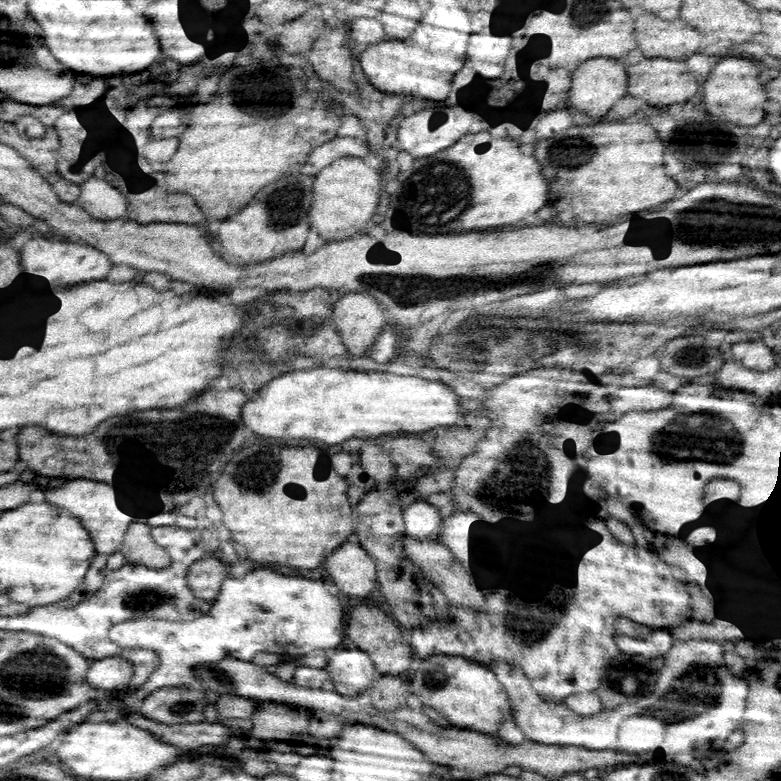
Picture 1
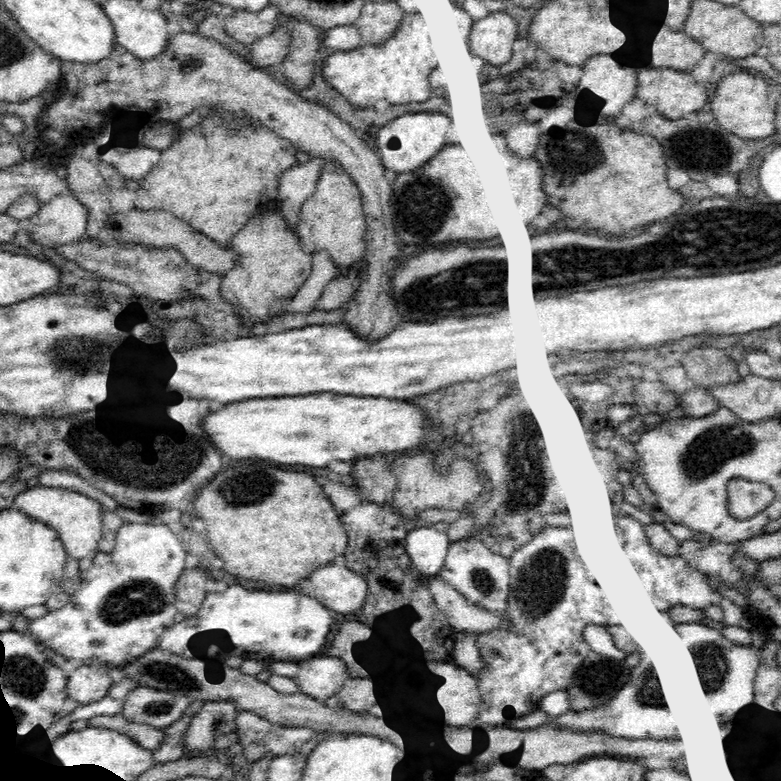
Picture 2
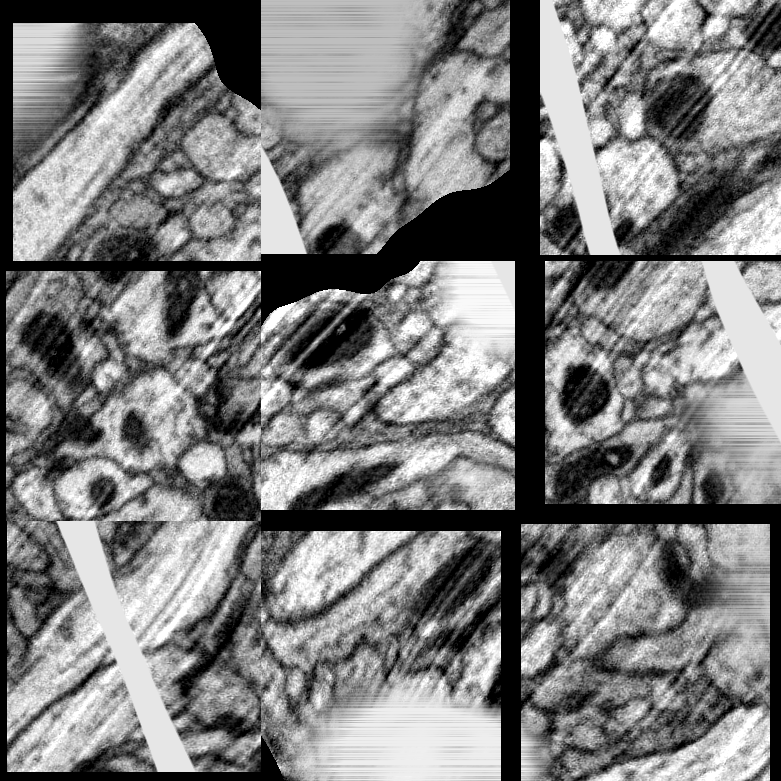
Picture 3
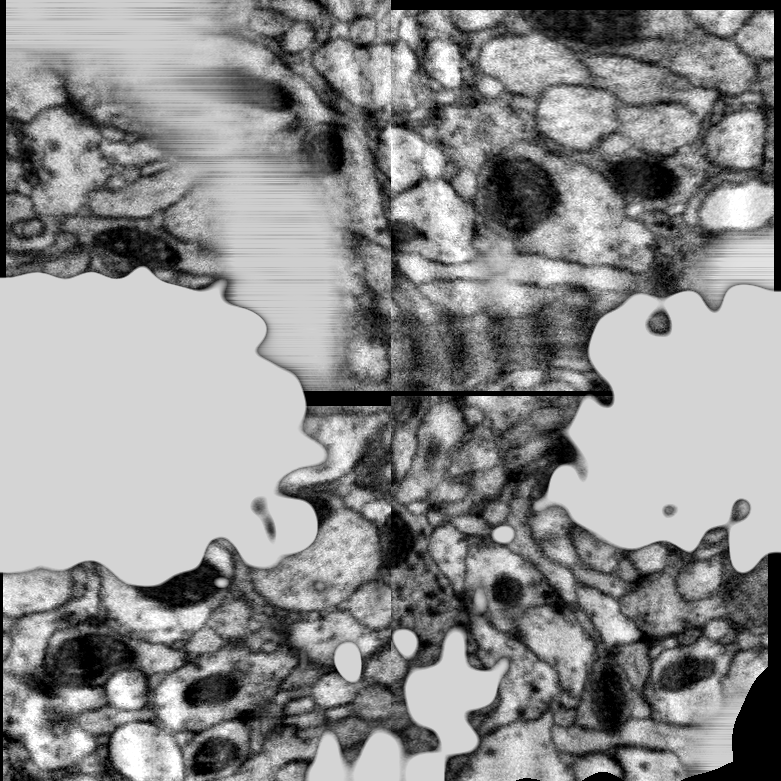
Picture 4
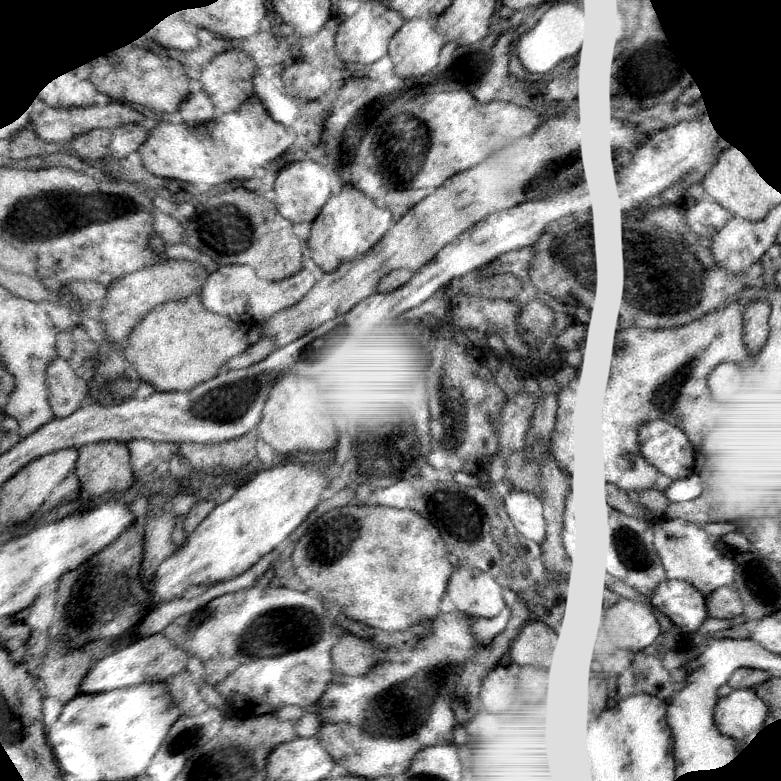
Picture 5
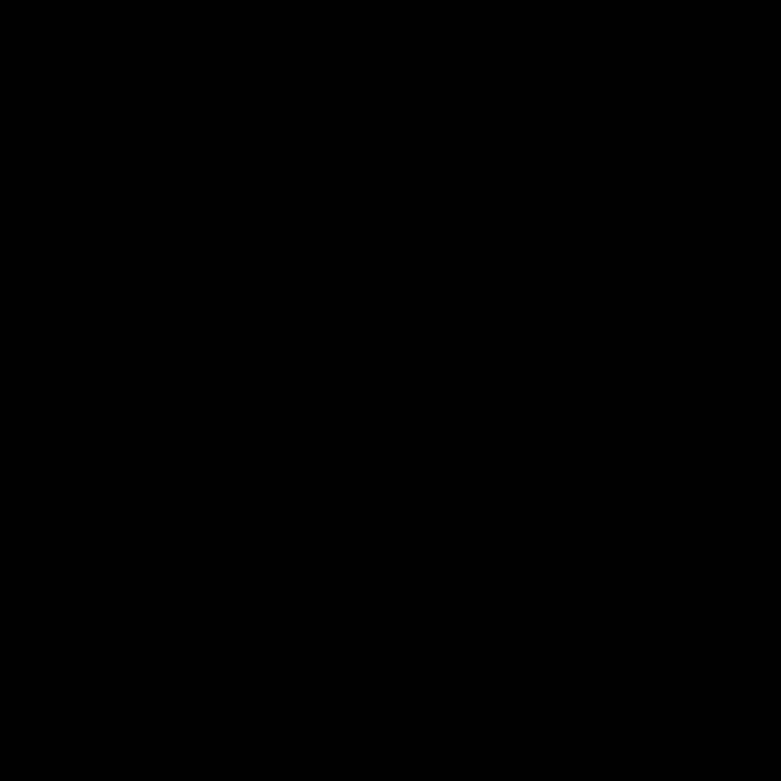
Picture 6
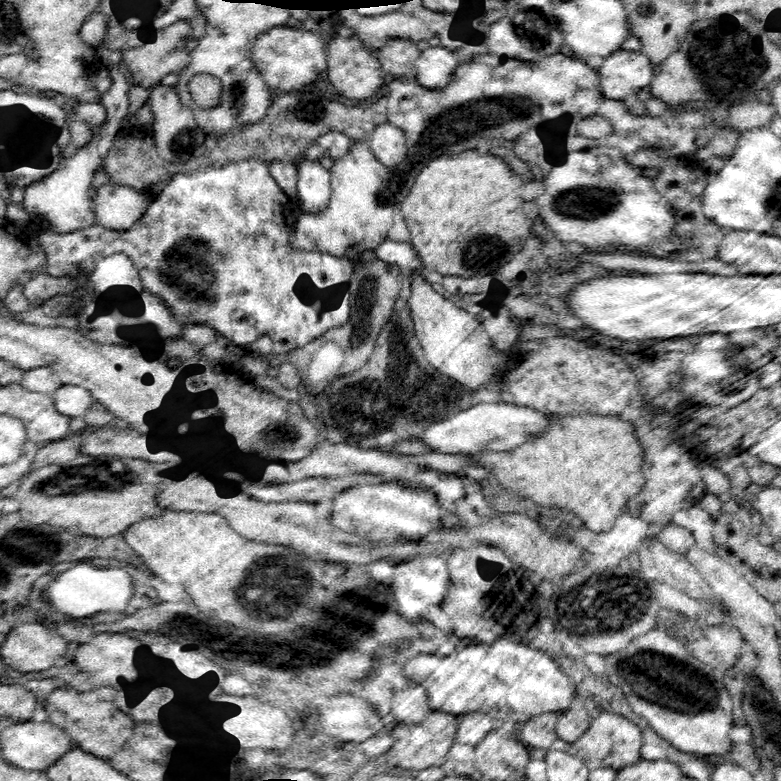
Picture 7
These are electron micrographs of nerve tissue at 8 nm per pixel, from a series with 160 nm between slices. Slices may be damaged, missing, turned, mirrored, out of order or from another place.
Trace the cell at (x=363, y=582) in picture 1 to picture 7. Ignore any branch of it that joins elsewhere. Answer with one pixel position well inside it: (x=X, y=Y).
(x=388, y=144)

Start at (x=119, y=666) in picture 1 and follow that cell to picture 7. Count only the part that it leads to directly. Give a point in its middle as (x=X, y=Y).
(x=621, y=73)

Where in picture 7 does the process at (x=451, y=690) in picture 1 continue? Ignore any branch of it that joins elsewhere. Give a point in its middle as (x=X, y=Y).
(x=288, y=57)

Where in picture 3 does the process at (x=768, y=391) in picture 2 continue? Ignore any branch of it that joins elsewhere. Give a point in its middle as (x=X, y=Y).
(x=209, y=222)

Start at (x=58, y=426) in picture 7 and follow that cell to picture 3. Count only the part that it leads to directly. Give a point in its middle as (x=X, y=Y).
(x=219, y=152)

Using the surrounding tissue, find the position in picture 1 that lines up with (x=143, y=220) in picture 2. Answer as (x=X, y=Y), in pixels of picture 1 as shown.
(x=167, y=211)

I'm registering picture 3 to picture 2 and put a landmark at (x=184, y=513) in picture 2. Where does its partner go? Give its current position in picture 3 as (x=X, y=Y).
(x=573, y=317)

